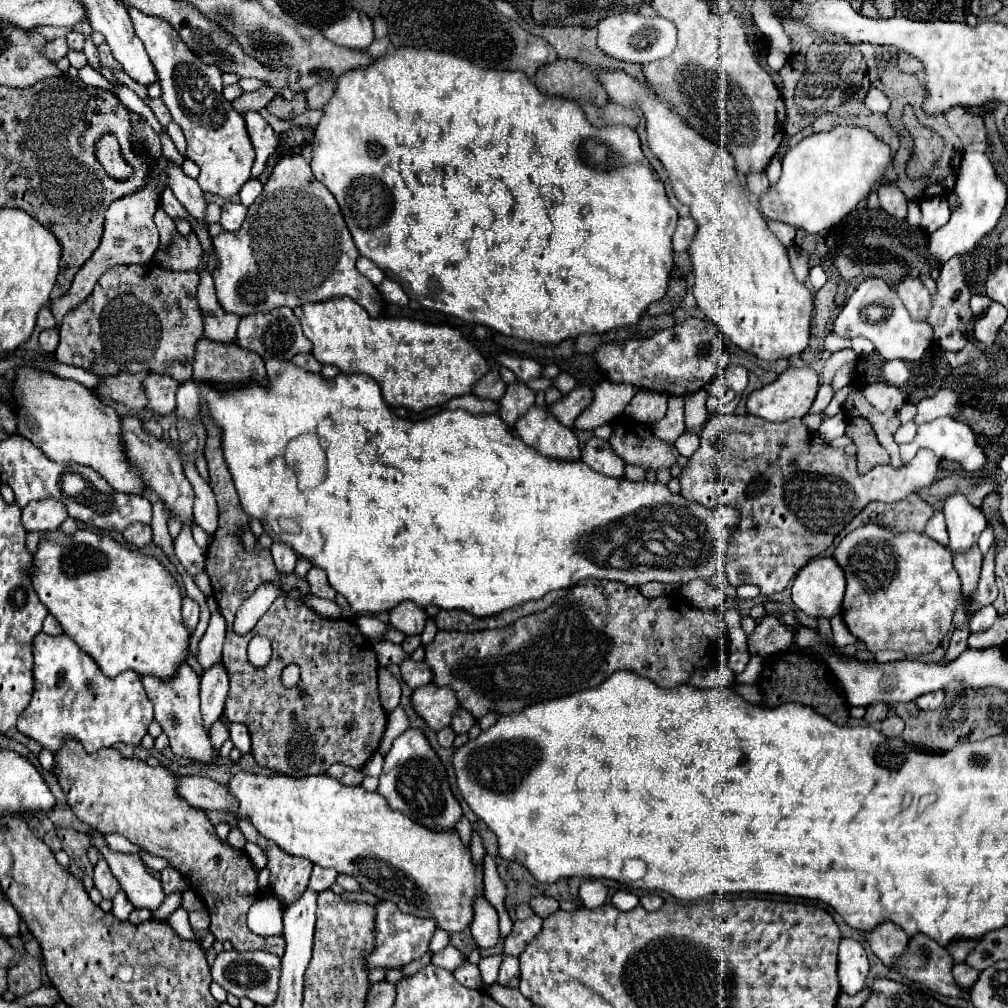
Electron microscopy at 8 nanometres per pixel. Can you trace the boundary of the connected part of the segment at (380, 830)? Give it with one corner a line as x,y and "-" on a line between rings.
240,771
230,777
226,787
238,801
234,821
248,819
262,837
274,841
288,855
304,857
316,865
346,873
354,877
364,891
396,903
404,913
432,917
438,921
438,927
446,929
448,933
462,931
470,925
474,915
472,897
484,893
482,869
474,867
470,851
462,845
456,831
436,833
420,827
400,811
392,811
378,793
370,793
360,785
346,787
326,773
300,779
288,775
260,775

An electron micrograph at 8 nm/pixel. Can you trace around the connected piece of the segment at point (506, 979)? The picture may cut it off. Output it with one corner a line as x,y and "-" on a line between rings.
504,955
502,965
500,965
500,975
498,975
498,983
506,985
506,987
518,987
518,957
512,955

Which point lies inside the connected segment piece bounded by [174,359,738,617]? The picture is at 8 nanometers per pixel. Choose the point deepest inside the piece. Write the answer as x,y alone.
455,511

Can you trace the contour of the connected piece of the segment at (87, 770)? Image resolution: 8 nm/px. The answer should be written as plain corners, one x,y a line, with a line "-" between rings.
64,739
64,747
60,747
60,751
56,751
52,771
58,777
58,783
68,797
68,805
72,807
72,811
76,813
76,817
80,821
86,821
94,829
100,827
102,835
108,835
108,833
124,835
130,843
144,847
148,853
168,859
190,881
192,889
200,895
200,899
206,903
206,907
210,911
210,919
212,919
210,931
214,933
214,937
218,941
230,941
234,945
234,949
238,949
238,951
264,949
278,957
284,955
284,937
282,935
260,937
260,935
254,935
246,927
246,913
260,895
258,887
256,887
258,871
254,869
250,859
244,855
244,851
232,849
228,843
224,843
216,837
214,825
206,817
204,809
188,805
188,801
184,801
176,793
176,777
172,773
168,773
164,767
150,767
140,759
122,757
114,747
88,755
84,751
84,747
80,747
80,743
76,743
76,739

